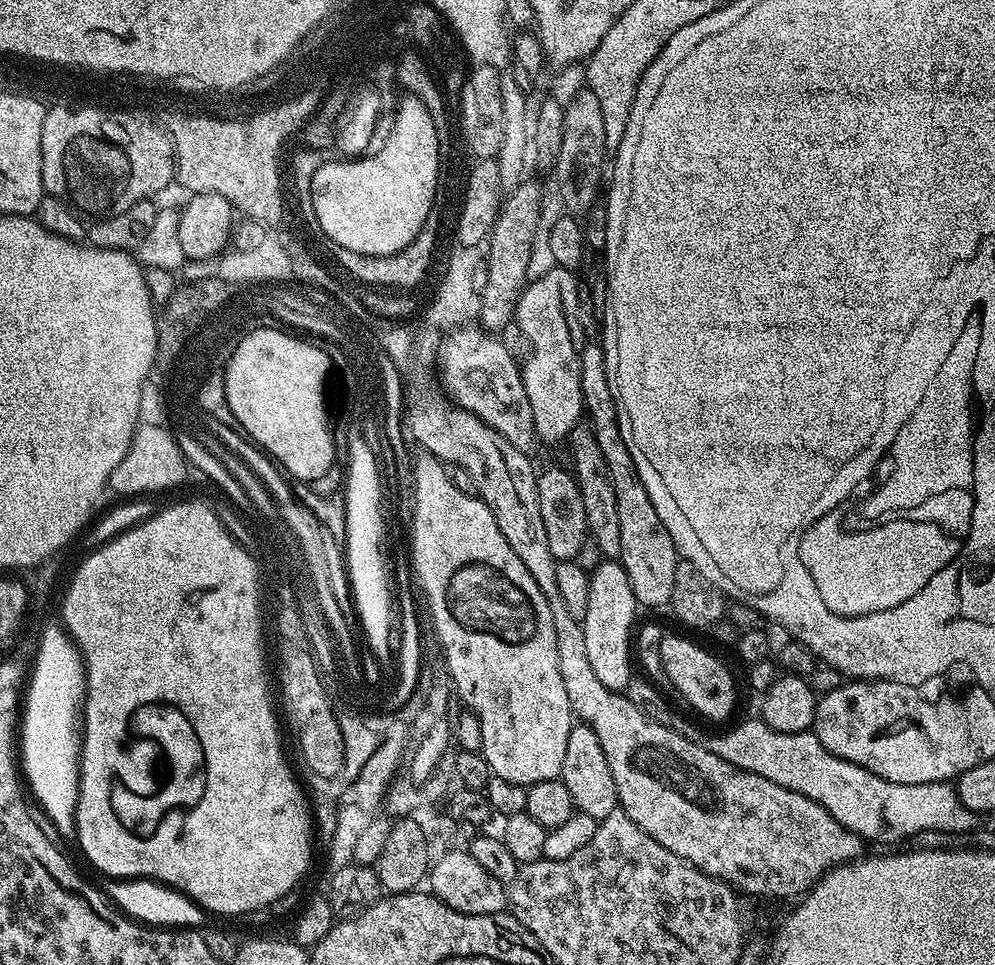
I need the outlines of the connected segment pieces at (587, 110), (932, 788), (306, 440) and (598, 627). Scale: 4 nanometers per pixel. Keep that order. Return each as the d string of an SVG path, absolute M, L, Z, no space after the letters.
M587 86L581 87L581 92L569 104L565 103L563 110L562 148L554 169L556 188L560 191L558 200L569 213L584 214L597 203L596 195L600 192L600 167L606 153L602 126L604 115L598 98Z
M759 718L744 720L733 726L729 732L721 736L712 736L703 741L706 750L718 754L718 758L726 758L734 766L747 772L758 774L786 790L794 790L806 798L821 804L829 814L846 830L858 834L861 840L904 840L907 836L916 836L919 832L968 832L977 827L977 813L971 812L956 797L956 789L951 783L938 784L903 784L890 782L886 778L878 778L870 770L858 766L854 762L846 762L834 754L830 754L818 742L815 731L809 730L798 734L782 734L770 726L766 726Z
M280 328L256 329L249 340L244 340L234 350L224 371L224 380L230 410L241 423L243 435L263 449L293 481L320 482L331 470L336 456L336 444L328 429L328 412L324 409L324 383L328 380L330 361L323 347L315 348L306 341Z
M612 558L605 559L590 573L590 602L586 606L586 618L582 623L586 634L586 658L590 662L590 670L598 674L598 682L602 682L602 686L619 693L623 693L624 687L632 680L632 666L634 668L634 625L632 626L632 623L636 620L636 611L638 611L638 605L624 565Z

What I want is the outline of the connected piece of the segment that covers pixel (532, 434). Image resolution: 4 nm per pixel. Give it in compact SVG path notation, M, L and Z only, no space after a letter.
M481 327L475 331L457 332L456 336L452 336L445 345L443 363L446 372L442 375L442 388L447 399L456 407L474 414L486 426L502 434L502 438L506 438L510 446L532 454L535 453L536 444L538 445L538 437L534 426L534 414L530 411L530 398L526 398L526 386L520 377L521 365L512 357L511 350L500 339L499 335L489 334Z

